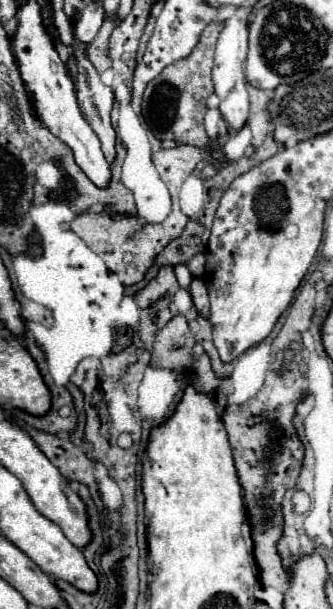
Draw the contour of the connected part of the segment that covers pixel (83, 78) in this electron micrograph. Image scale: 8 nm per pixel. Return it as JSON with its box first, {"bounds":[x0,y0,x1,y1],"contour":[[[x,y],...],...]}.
{"bounds":[72,43,116,163],"contour":[[[80,43],[76,47],[72,47],[72,53],[76,55],[76,63],[78,63],[78,77],[76,77],[78,105],[86,117],[86,121],[92,125],[94,133],[98,135],[106,161],[114,163],[114,159],[116,159],[116,131],[110,121],[114,93],[110,87],[106,87],[100,81],[100,75],[94,69],[94,65],[86,59],[84,49],[86,47]]]}

